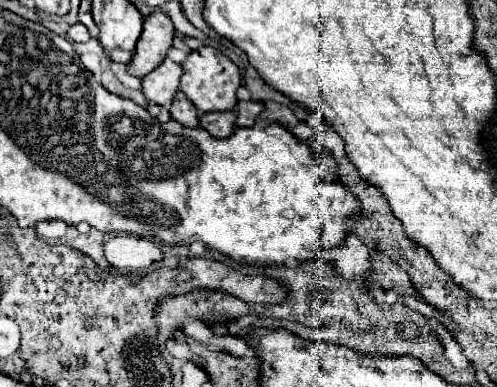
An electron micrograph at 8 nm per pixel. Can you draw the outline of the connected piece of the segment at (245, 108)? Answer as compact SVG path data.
M238 101L236 109L238 109L236 125L238 127L252 127L264 109L264 103L260 103L260 101Z

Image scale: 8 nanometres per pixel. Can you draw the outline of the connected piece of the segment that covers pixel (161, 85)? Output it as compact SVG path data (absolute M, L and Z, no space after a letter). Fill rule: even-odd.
M166 57L152 73L148 73L142 79L142 93L148 99L148 103L170 107L172 97L178 91L180 75L182 75L182 67Z

